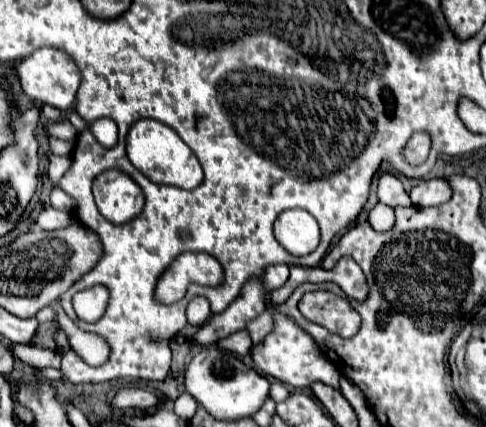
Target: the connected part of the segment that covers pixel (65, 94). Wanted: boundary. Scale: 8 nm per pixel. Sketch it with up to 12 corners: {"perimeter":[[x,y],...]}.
{"perimeter":[[58,48],[30,54],[18,74],[38,104],[70,108],[80,86]]}

